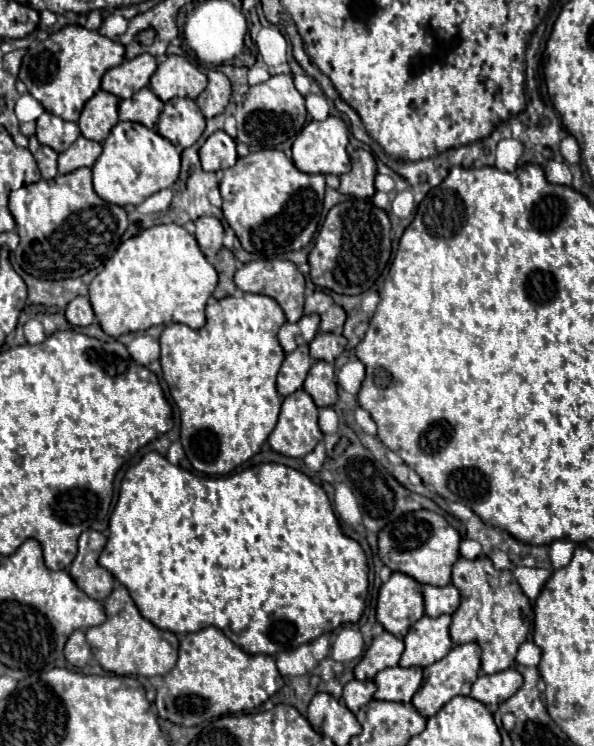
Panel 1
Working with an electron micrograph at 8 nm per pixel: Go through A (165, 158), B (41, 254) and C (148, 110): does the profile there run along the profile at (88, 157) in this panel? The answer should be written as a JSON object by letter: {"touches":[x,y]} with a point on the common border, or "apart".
{"A":{"touches":[99,154]},"B":{"touches":[74,169]},"C":"apart"}

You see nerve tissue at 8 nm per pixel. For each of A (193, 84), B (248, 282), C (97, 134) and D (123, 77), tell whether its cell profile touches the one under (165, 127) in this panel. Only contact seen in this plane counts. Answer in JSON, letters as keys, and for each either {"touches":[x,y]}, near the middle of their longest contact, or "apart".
{"A":{"touches":[180,97]},"B":"apart","C":"apart","D":"apart"}

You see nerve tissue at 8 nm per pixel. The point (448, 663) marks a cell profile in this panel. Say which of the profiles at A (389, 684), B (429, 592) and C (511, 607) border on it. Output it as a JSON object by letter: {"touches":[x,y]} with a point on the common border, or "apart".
{"A":{"touches":[419,686]},"B":"apart","C":{"touches":[479,647]}}

